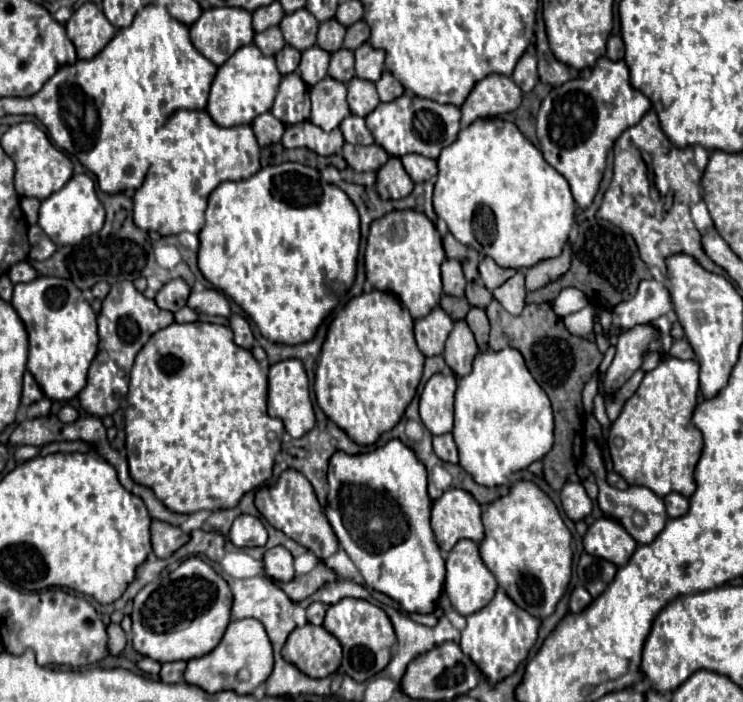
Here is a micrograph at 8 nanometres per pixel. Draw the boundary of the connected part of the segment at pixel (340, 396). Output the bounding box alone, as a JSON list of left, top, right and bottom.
[315,290,425,446]

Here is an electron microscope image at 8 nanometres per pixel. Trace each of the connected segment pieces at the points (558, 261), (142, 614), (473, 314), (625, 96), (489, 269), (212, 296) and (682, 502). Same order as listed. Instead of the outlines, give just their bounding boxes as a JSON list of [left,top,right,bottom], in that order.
[[525,244,571,292],[133,556,233,664],[465,308,489,352],[537,58,651,210],[479,258,515,290],[187,288,231,316],[665,492,689,518]]

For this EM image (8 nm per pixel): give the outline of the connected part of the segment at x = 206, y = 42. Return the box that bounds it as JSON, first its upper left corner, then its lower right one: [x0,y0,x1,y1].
[189,8,253,66]

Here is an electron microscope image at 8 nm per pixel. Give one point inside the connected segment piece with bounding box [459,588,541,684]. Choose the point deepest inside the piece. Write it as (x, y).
(498, 638)

